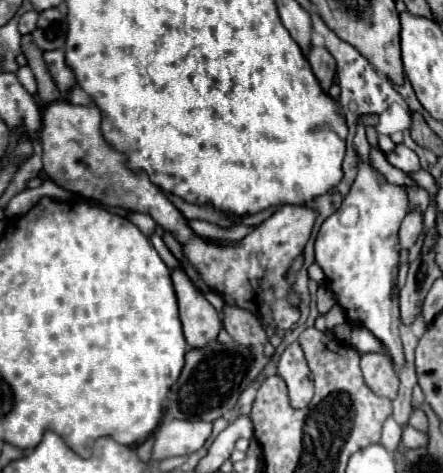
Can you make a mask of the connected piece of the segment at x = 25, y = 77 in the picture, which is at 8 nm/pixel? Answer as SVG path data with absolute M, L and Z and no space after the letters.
M25 65L25 67L21 67L19 71L17 71L17 77L19 77L19 83L31 93L31 95L35 95L37 93L37 85L35 85L35 79L33 79L33 73L29 71L29 67Z

